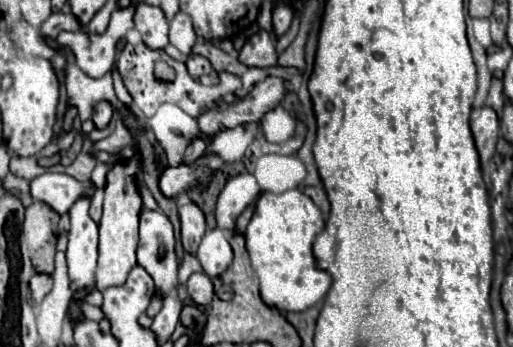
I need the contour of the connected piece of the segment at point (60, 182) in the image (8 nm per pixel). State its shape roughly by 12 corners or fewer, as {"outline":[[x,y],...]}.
{"outline":[[64,173],[30,179],[34,201],[68,213],[82,195],[92,195],[90,181]]}

